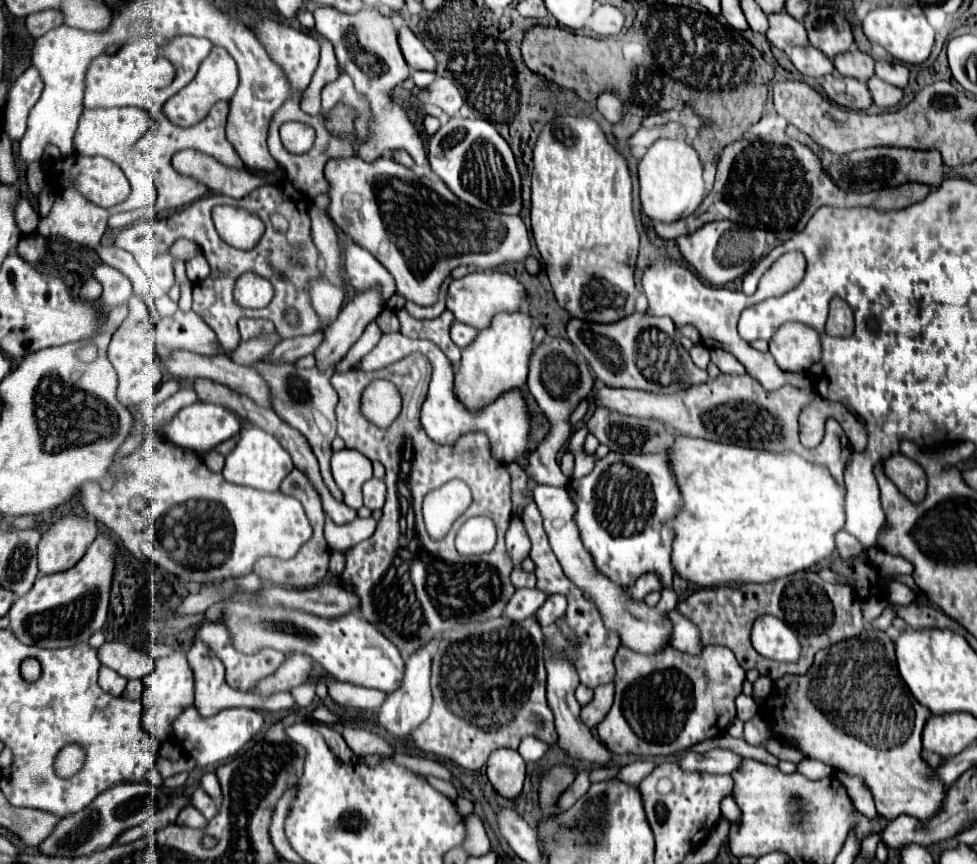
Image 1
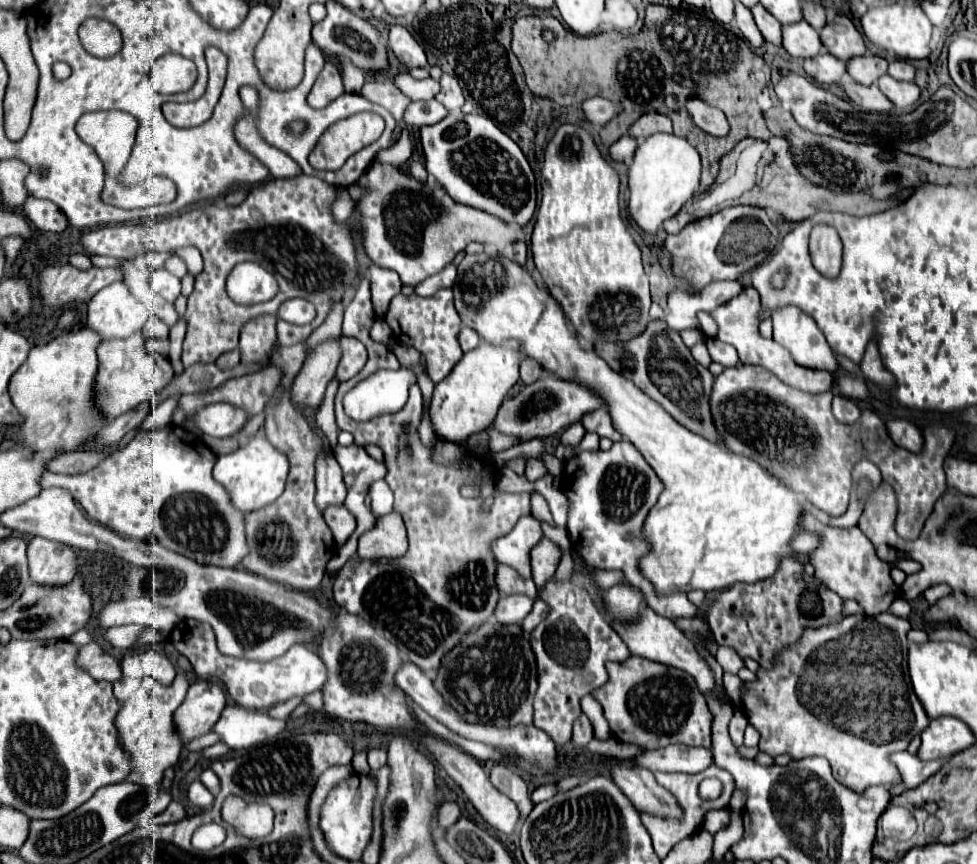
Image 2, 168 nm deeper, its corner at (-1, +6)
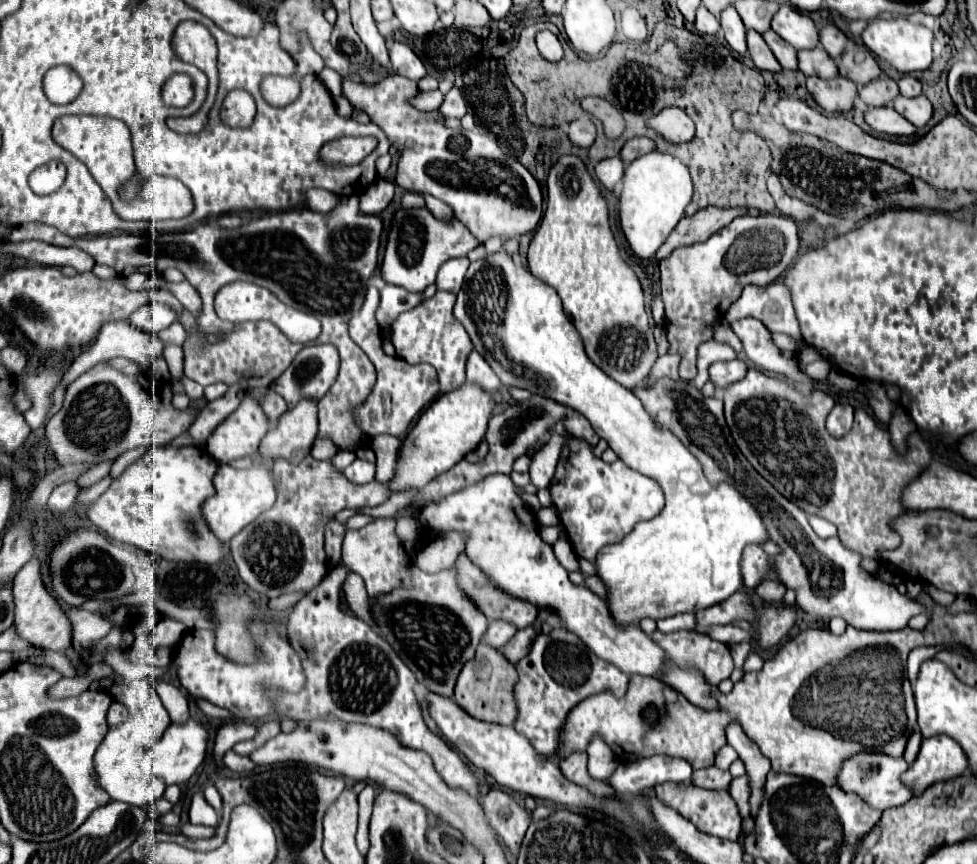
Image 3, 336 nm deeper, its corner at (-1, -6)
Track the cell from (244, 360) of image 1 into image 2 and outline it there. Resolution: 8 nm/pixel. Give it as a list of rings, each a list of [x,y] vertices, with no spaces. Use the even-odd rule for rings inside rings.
[[[238,350],[226,352],[226,354],[222,354],[222,356],[216,360],[218,368],[222,368],[222,370],[230,370],[230,368],[234,368],[238,362],[240,362],[240,352],[238,352]]]

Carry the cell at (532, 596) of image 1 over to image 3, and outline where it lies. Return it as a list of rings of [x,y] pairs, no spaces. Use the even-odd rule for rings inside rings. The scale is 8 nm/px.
[[[492,620],[488,626],[488,632],[486,632],[486,640],[490,646],[502,650],[508,644],[508,640],[516,634],[516,630],[518,628],[506,620]]]

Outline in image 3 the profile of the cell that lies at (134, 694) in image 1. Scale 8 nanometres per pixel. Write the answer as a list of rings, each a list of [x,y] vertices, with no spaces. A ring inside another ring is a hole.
[[[114,700],[112,706],[110,706],[110,710],[108,710],[108,724],[110,724],[110,726],[120,724],[120,720],[126,718],[126,716],[128,716],[128,708],[126,708],[122,702]]]

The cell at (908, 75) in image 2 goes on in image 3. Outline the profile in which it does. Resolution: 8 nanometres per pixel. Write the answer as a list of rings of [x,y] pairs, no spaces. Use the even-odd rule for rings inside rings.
[[[902,76],[902,78],[898,80],[898,88],[900,88],[900,94],[902,94],[902,96],[914,98],[914,96],[920,94],[922,84],[920,84],[920,80],[916,80],[914,76]]]

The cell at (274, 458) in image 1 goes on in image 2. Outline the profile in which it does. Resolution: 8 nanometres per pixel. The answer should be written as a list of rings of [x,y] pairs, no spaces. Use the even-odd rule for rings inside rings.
[[[256,434],[254,438],[248,440],[246,446],[238,448],[232,454],[218,456],[218,462],[214,466],[214,480],[228,490],[232,504],[242,512],[252,512],[272,504],[284,492],[286,476],[288,476],[288,458],[282,452],[278,452],[266,440],[264,434]]]

